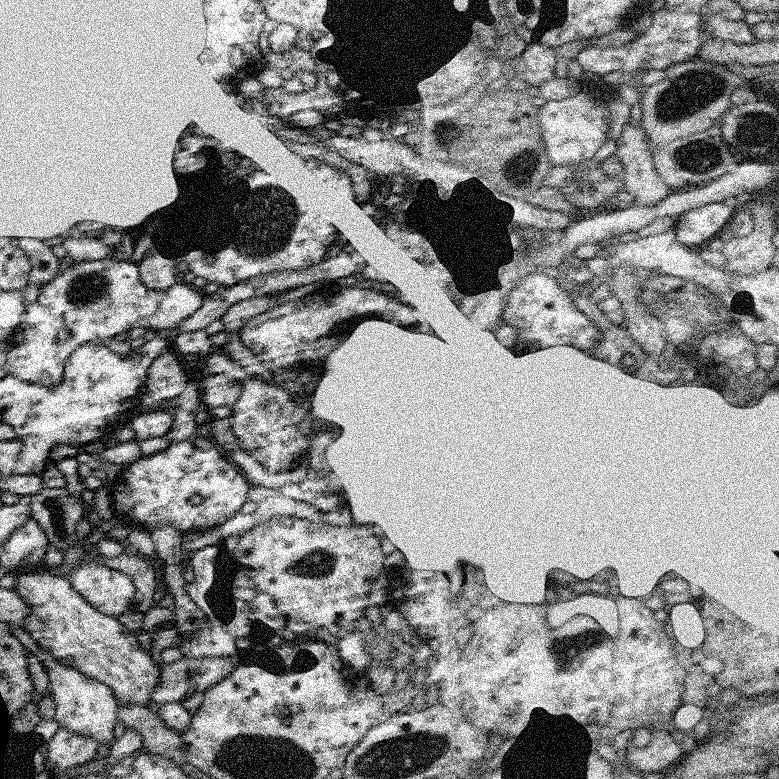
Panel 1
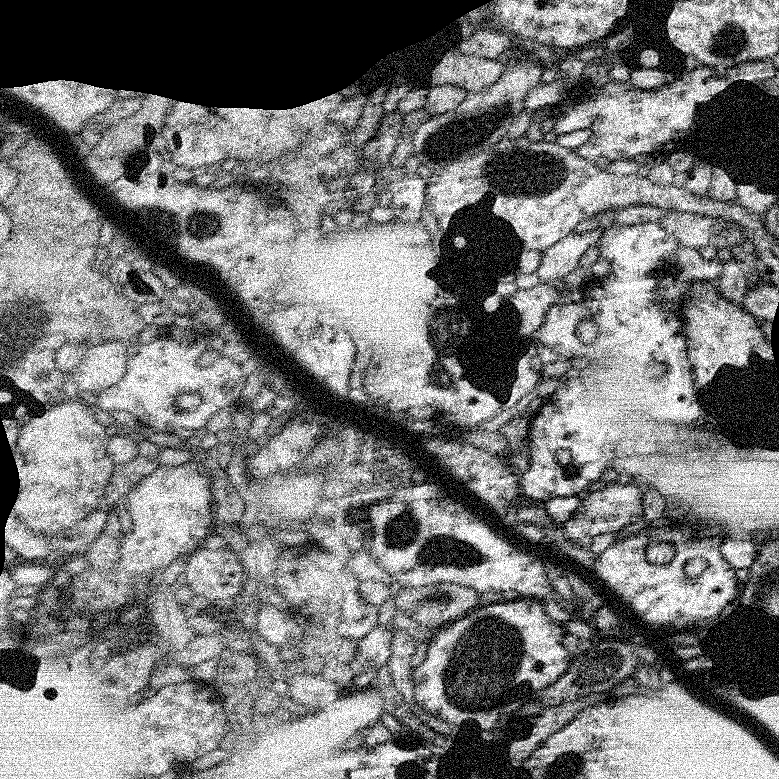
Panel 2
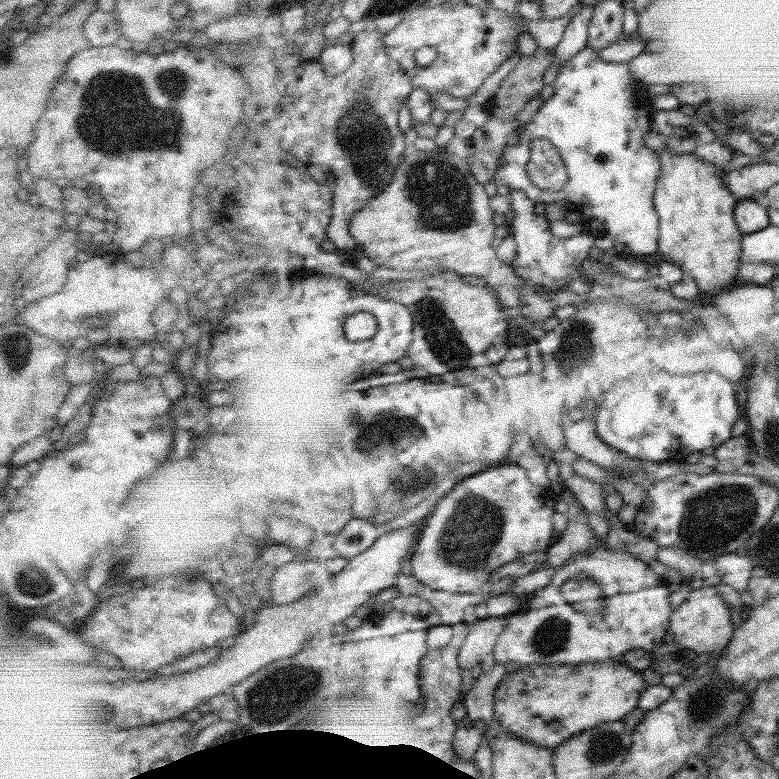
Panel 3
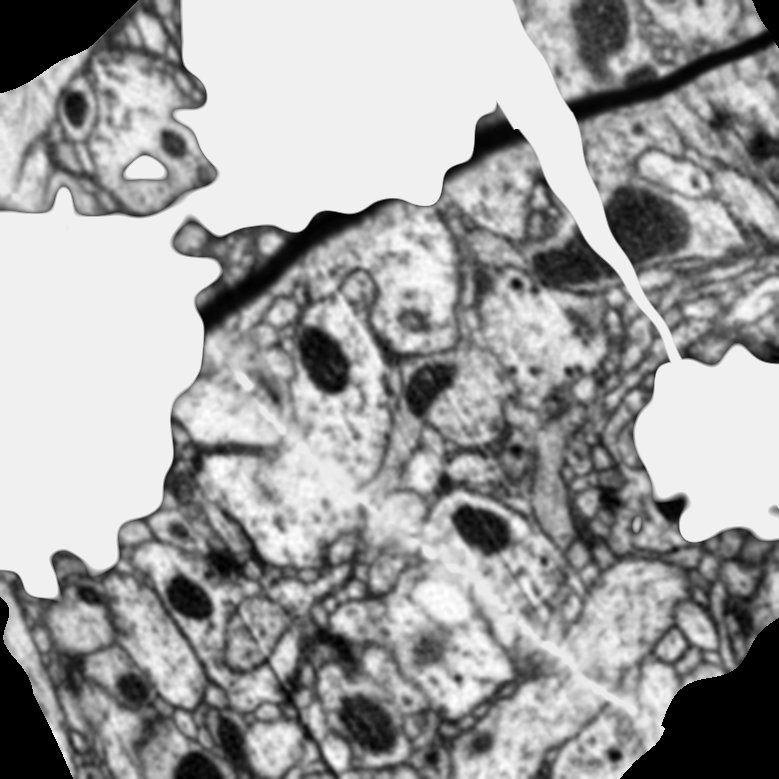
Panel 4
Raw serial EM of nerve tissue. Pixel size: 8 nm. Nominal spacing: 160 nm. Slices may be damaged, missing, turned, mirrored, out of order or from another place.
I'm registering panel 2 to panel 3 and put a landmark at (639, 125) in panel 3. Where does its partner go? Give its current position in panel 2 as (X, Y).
(687, 289)

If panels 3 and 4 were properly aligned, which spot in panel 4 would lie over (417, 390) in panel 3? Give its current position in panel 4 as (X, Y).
(375, 383)

